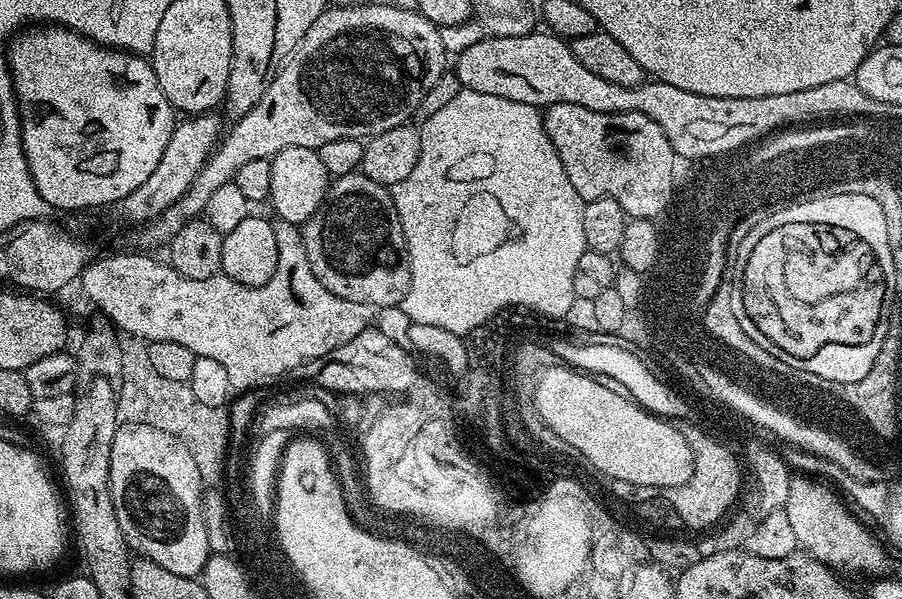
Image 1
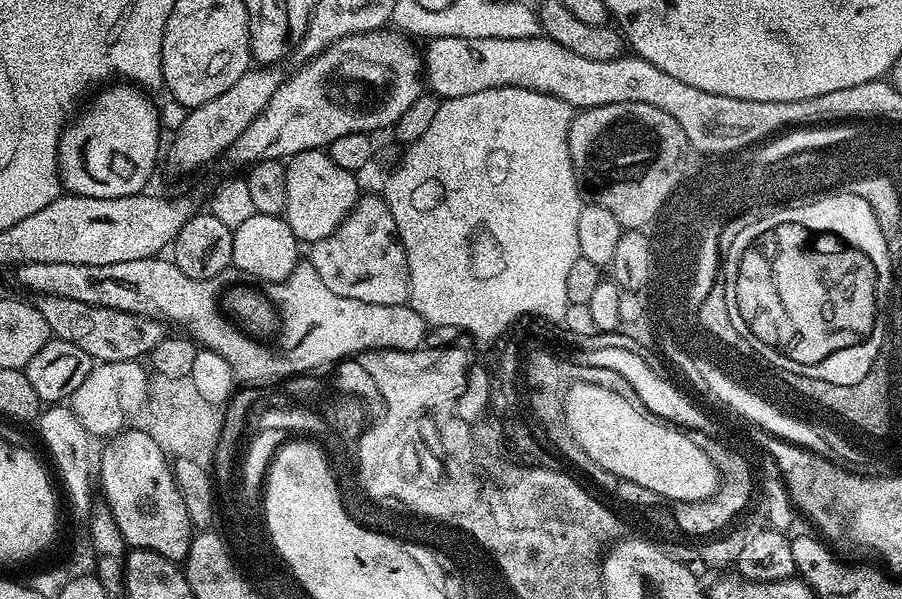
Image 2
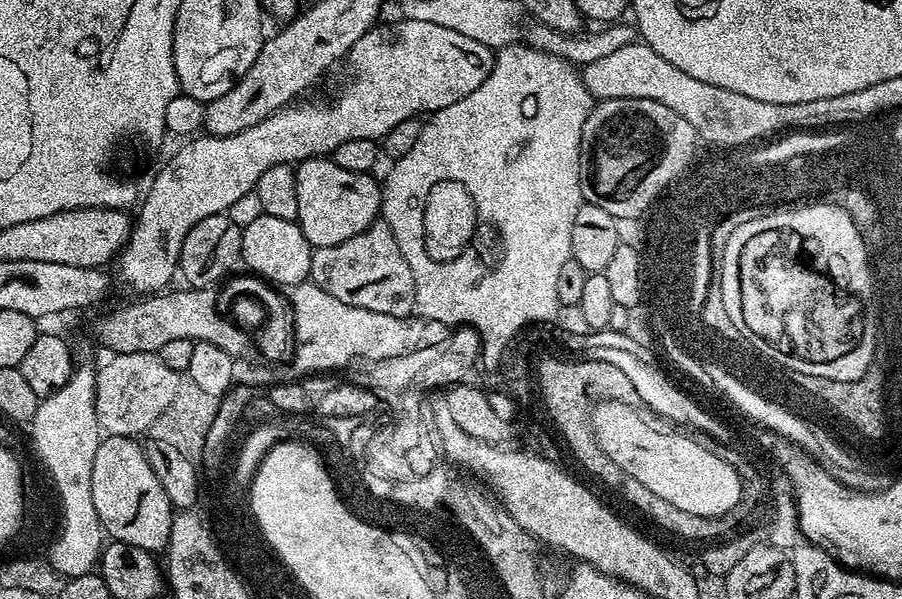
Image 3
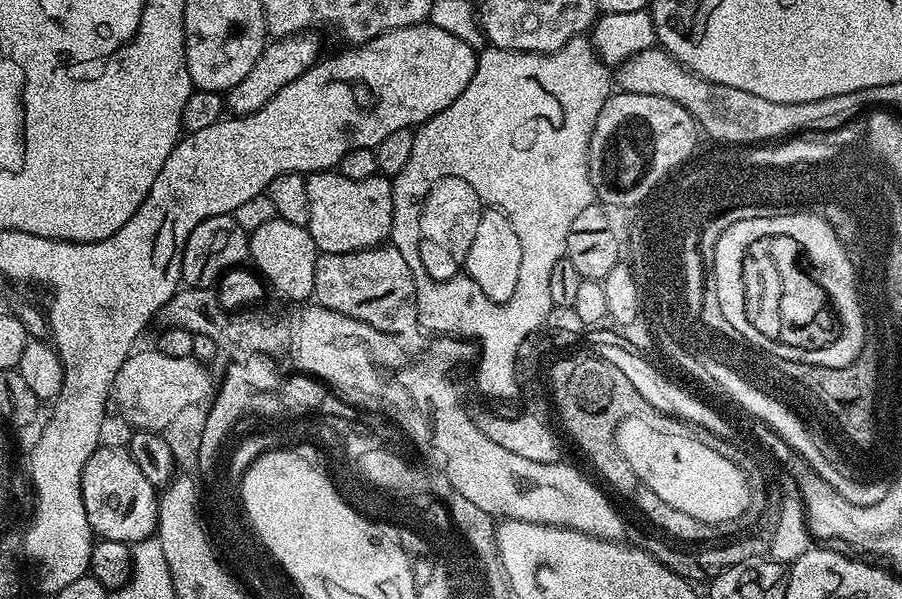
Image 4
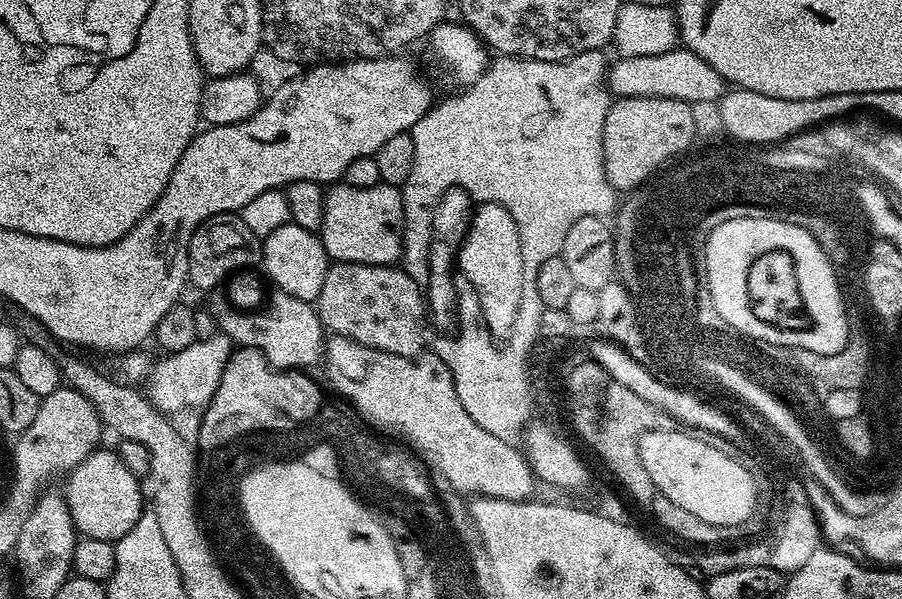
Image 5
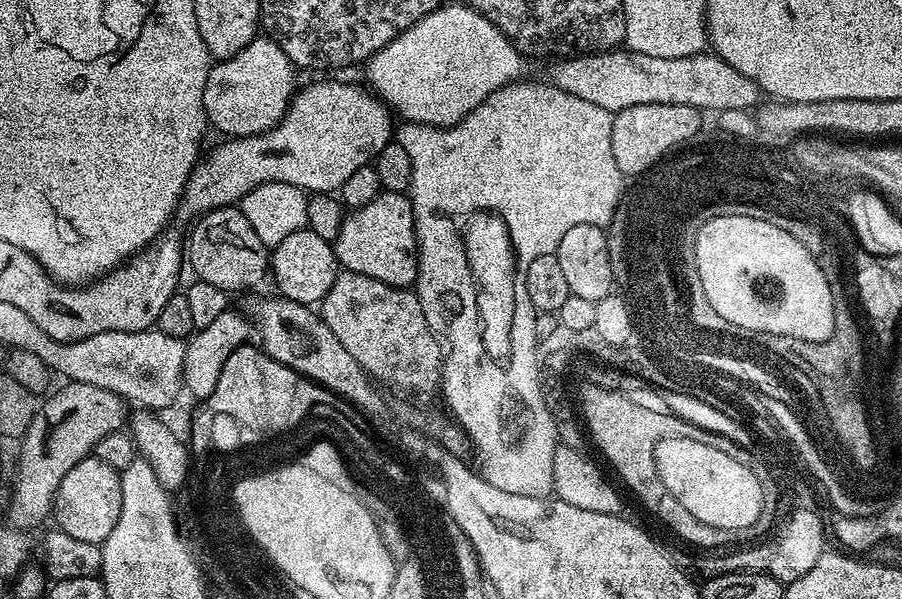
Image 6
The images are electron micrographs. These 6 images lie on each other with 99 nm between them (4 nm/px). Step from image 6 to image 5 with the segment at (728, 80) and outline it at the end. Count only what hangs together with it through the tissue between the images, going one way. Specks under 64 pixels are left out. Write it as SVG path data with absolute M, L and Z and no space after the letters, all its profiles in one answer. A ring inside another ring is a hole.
M677 46L666 54L654 54L642 58L629 56L617 59L617 64L607 69L606 87L613 97L622 96L657 96L681 100L693 106L699 104L715 105L726 91L726 81L698 54L688 48Z

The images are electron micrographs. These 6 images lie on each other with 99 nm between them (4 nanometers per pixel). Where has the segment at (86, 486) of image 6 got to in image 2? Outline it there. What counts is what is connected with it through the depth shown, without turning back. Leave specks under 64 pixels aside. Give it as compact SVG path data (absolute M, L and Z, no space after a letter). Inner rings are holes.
M124 430L107 441L104 453L98 456L98 484L104 487L103 503L108 505L118 522L118 530L124 535L125 545L145 548L162 554L167 560L183 561L188 554L194 529L186 514L186 502L172 477L172 465L165 449L154 442L143 430Z

